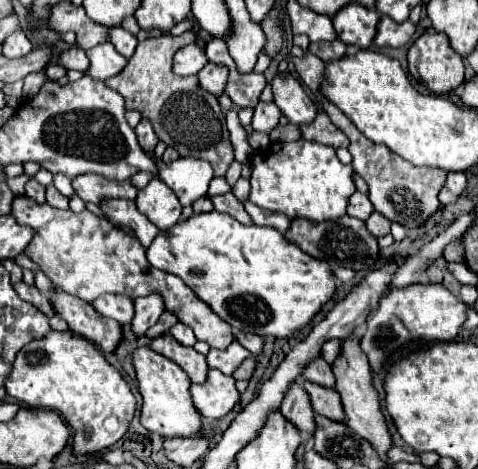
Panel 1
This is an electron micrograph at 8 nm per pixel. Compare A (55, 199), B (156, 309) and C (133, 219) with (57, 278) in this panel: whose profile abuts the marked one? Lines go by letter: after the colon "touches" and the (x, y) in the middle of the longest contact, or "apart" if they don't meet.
A: touches (56, 207)
B: touches (153, 293)
C: touches (112, 224)

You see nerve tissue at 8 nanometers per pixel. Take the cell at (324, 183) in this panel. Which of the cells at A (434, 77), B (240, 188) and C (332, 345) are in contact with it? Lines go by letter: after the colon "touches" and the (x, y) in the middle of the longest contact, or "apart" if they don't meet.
A: apart
B: touches (250, 190)
C: apart

